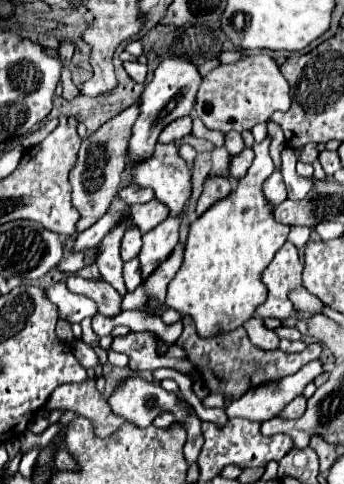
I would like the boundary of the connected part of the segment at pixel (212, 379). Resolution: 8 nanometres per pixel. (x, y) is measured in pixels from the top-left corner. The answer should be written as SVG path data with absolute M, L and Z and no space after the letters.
M184 315L182 323L184 323L184 331L178 337L176 345L180 345L186 351L186 359L196 367L196 371L200 373L208 391L224 395L224 407L228 407L232 401L240 399L248 389L254 389L266 381L296 373L304 363L318 359L320 351L322 351L322 347L314 345L314 343L306 345L306 349L300 353L284 353L280 349L264 351L250 343L244 327L202 339L202 337L198 337L198 333L194 329L194 321L190 321L190 317Z

